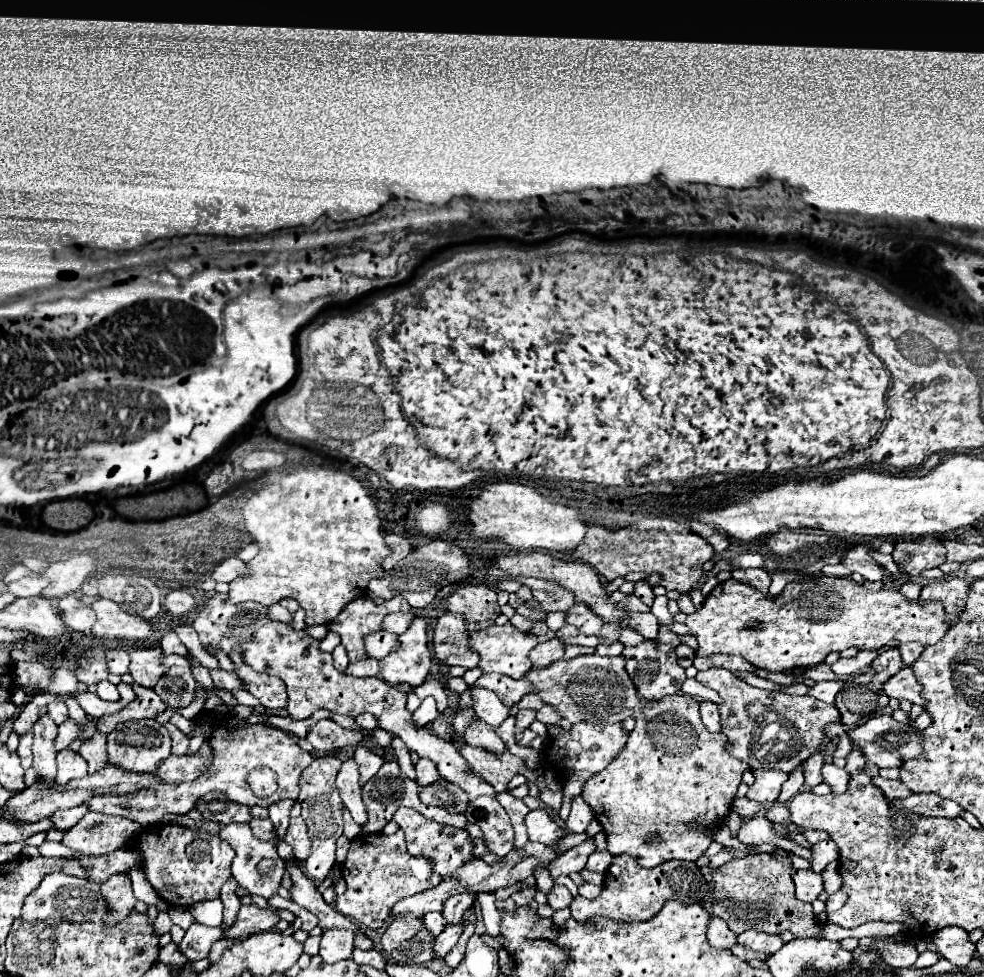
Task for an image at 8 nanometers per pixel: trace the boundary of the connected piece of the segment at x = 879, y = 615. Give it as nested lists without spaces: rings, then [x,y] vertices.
[[[809,576],[809,578],[805,578],[805,580],[793,580],[793,582],[789,582],[789,584],[783,588],[783,592],[781,592],[777,598],[769,598],[769,596],[763,594],[761,590],[757,590],[757,588],[753,588],[753,586],[749,586],[749,584],[743,584],[743,582],[739,582],[739,580],[729,578],[729,580],[721,582],[721,584],[717,584],[717,586],[713,588],[713,592],[705,598],[703,608],[699,608],[695,614],[691,614],[691,616],[687,616],[687,618],[691,618],[691,634],[697,638],[697,644],[699,644],[699,648],[697,648],[697,652],[695,652],[697,656],[711,656],[711,654],[715,654],[715,652],[739,654],[739,656],[743,656],[745,660],[749,660],[753,666],[763,668],[763,670],[767,670],[767,672],[783,672],[783,670],[793,670],[793,668],[817,666],[817,664],[821,664],[821,662],[825,660],[825,656],[827,656],[829,652],[841,652],[841,650],[851,648],[851,646],[855,646],[855,648],[859,648],[859,650],[879,650],[879,648],[883,648],[883,646],[885,646],[887,642],[891,642],[891,640],[899,640],[899,642],[917,640],[917,642],[921,642],[923,646],[929,646],[929,644],[941,642],[943,636],[947,634],[949,626],[951,626],[951,624],[947,622],[947,618],[945,618],[945,610],[943,610],[943,604],[941,604],[941,602],[927,602],[927,600],[923,602],[921,598],[917,598],[917,600],[907,600],[899,590],[887,590],[887,588],[883,588],[883,590],[879,590],[879,592],[873,592],[873,590],[867,590],[863,584],[857,584],[857,582],[851,580],[851,578],[835,578],[835,576]]]

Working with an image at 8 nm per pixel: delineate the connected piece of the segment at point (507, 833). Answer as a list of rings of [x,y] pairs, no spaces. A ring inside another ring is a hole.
[[[479,796],[469,802],[469,812],[465,810],[465,816],[483,830],[483,840],[493,854],[505,856],[513,850],[513,826],[505,808],[495,798]]]

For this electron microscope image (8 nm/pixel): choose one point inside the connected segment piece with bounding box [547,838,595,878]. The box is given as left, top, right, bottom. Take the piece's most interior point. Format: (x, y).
(573, 860)

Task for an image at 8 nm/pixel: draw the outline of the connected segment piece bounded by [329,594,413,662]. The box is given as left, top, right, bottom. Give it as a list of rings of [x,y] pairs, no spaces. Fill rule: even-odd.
[[[359,596],[351,600],[335,618],[335,622],[329,624],[331,632],[337,632],[341,636],[341,644],[345,646],[349,660],[359,662],[367,658],[365,652],[365,636],[371,632],[383,630],[383,618],[391,612],[413,612],[413,608],[407,604],[407,600],[395,596],[381,606],[375,604],[369,596]]]

